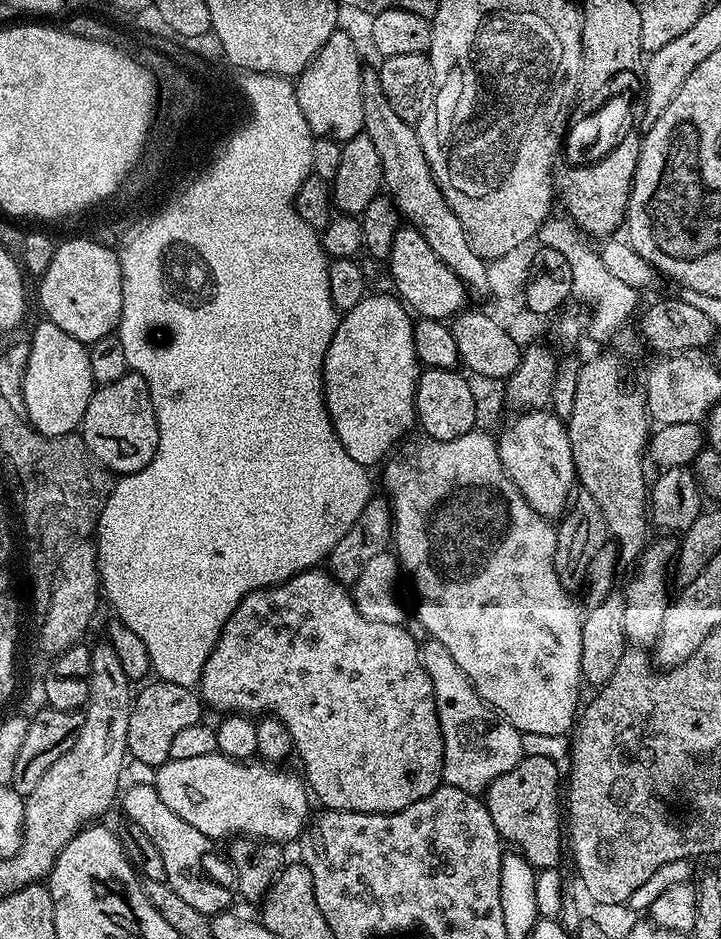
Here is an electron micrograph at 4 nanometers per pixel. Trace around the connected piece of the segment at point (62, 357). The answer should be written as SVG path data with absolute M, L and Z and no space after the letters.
M52 320L41 321L32 332L32 340L27 341L28 361L22 386L24 412L28 423L42 435L71 436L83 425L86 406L94 391L88 349Z

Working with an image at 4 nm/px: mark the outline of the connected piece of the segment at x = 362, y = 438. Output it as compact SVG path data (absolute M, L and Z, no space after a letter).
M366 294L358 306L340 316L340 325L324 359L324 404L346 454L354 462L379 465L411 433L408 431L412 424L414 428L417 423L416 380L422 365L414 350L413 323L409 309L392 294Z

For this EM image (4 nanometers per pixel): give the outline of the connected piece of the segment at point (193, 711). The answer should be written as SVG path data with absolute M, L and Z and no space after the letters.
M157 679L155 683L145 683L145 688L135 693L130 710L130 727L126 729L128 756L140 764L145 764L149 770L160 768L169 760L172 739L179 731L185 726L201 723L202 720L202 701L192 688L171 684L161 679Z

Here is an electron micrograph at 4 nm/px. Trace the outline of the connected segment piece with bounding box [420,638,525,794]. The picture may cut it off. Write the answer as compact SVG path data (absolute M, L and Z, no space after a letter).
M428 638L420 644L420 661L434 686L434 702L444 747L443 783L473 794L483 793L506 770L524 759L523 738L515 726L489 706L474 690L470 678L454 662L442 642Z

